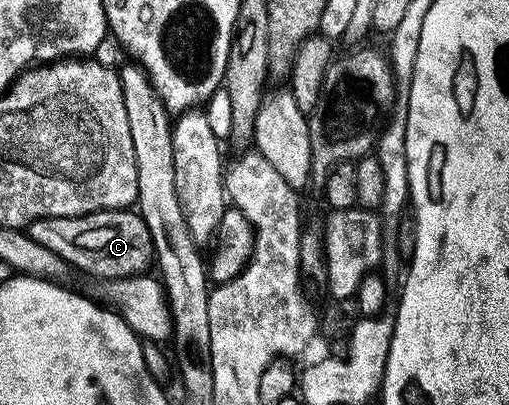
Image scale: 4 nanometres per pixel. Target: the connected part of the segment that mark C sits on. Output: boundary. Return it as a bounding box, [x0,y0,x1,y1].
[25,209,156,283]

